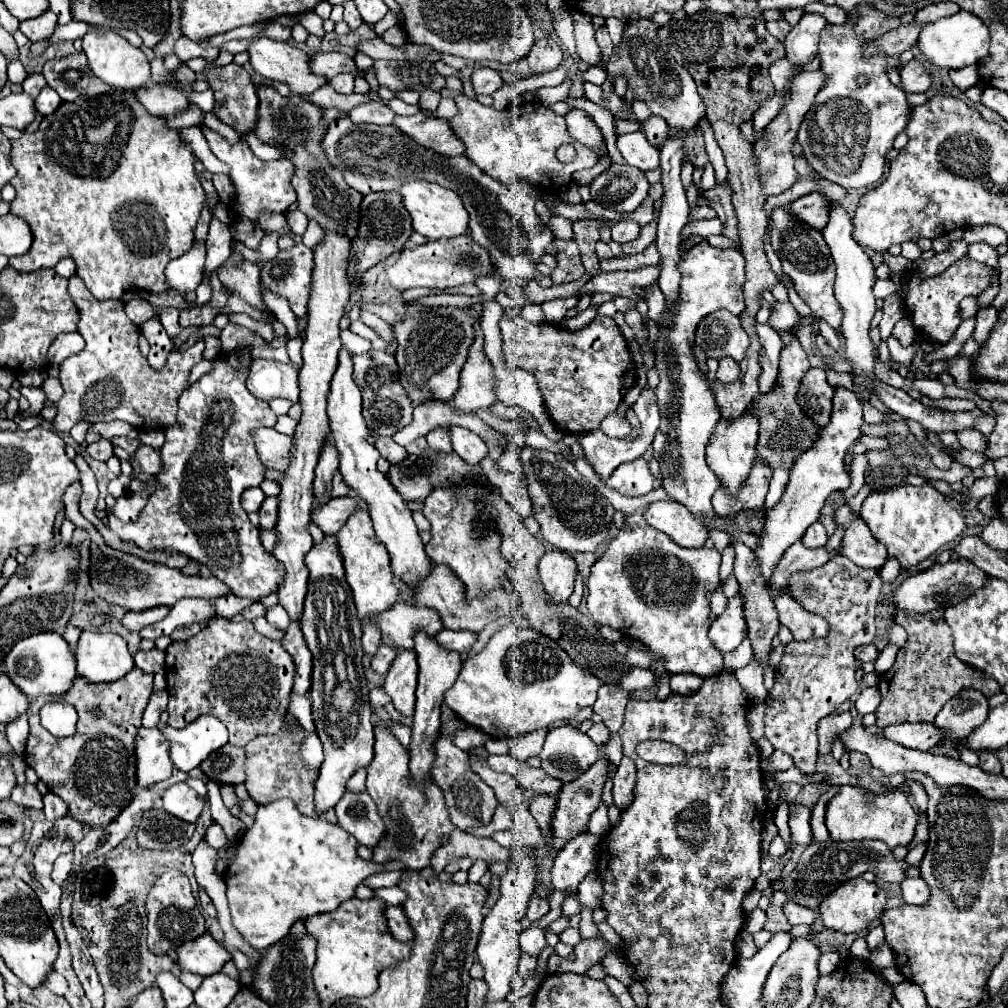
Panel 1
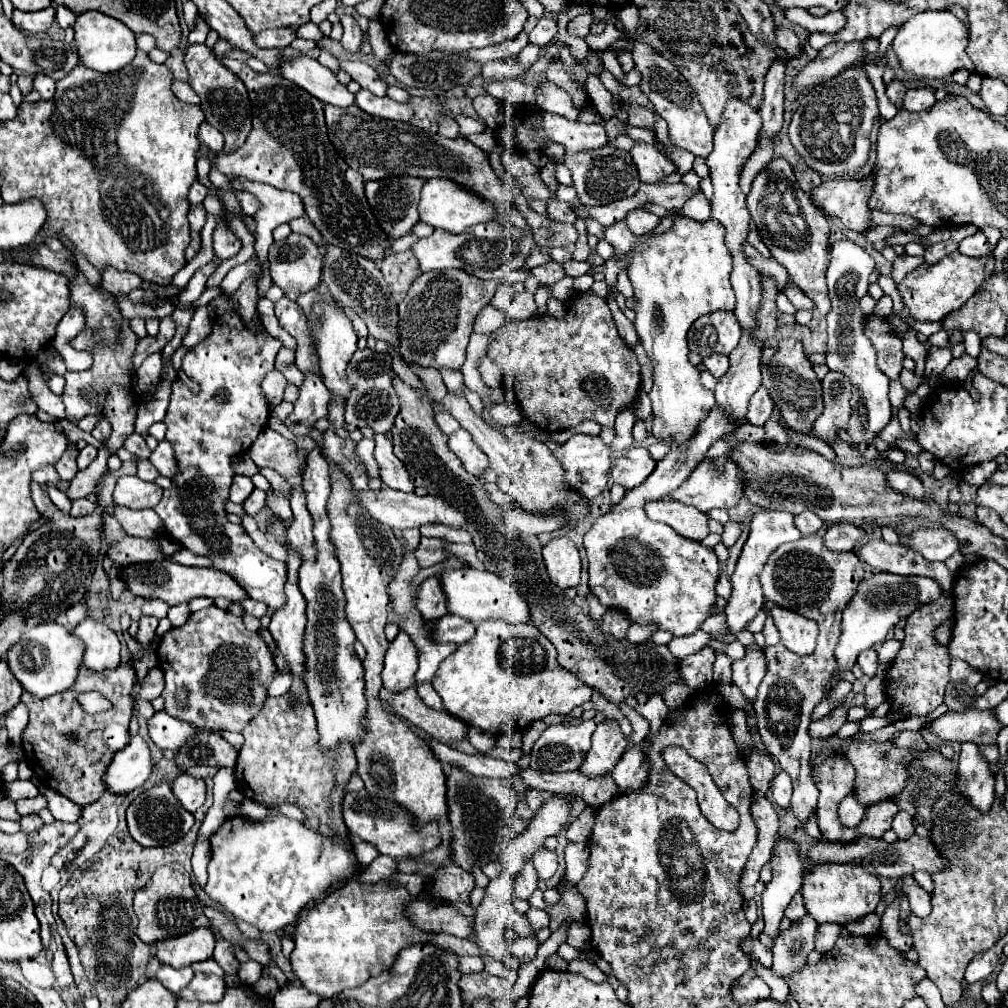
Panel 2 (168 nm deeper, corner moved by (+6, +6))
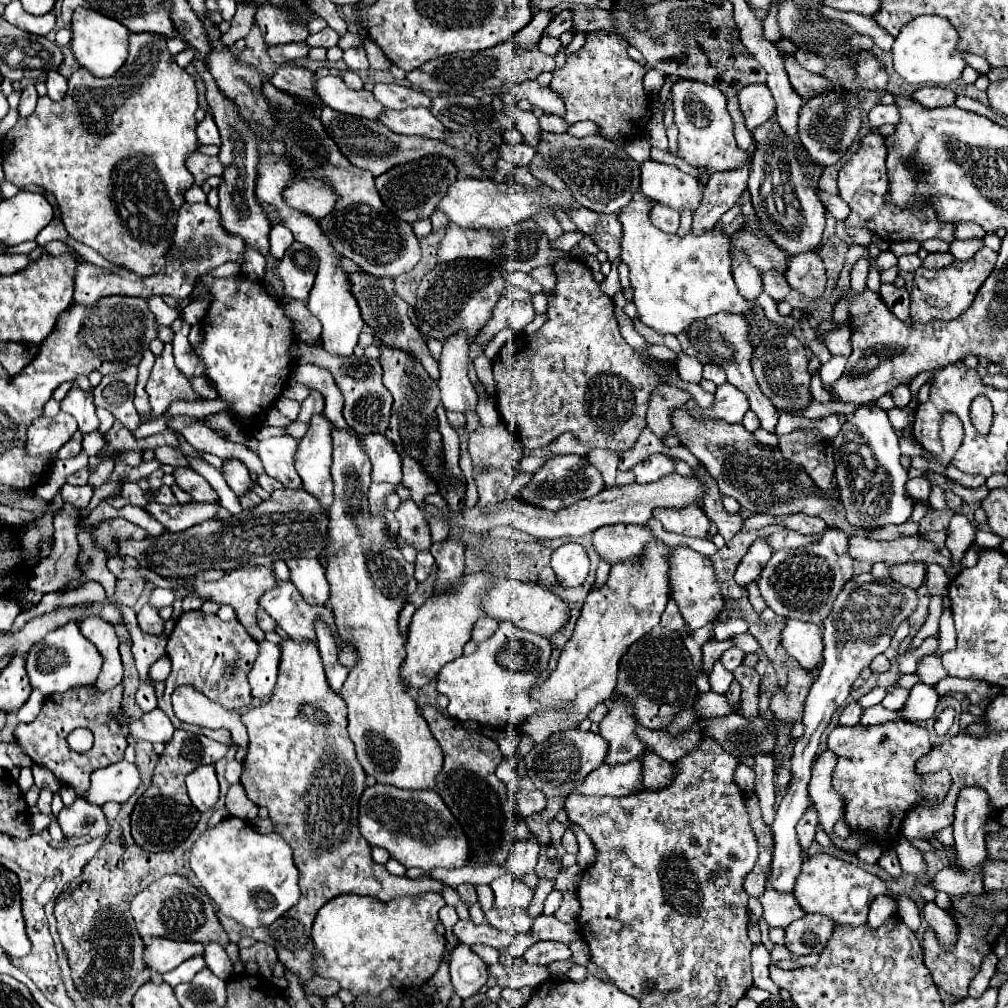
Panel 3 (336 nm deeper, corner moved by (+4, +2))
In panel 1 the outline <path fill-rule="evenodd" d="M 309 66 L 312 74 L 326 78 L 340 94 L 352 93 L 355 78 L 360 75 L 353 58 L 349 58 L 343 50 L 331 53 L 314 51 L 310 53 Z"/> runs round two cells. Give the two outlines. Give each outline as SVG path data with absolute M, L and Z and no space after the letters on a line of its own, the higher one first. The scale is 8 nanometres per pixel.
M343 50L331 53L314 51L310 53L309 66L312 74L328 81L340 73L353 73L355 77L360 75L359 67L355 65L353 58L349 58Z
M340 73L329 80L329 82L330 86L332 86L338 93L350 94L353 92L355 86L355 78L353 73Z

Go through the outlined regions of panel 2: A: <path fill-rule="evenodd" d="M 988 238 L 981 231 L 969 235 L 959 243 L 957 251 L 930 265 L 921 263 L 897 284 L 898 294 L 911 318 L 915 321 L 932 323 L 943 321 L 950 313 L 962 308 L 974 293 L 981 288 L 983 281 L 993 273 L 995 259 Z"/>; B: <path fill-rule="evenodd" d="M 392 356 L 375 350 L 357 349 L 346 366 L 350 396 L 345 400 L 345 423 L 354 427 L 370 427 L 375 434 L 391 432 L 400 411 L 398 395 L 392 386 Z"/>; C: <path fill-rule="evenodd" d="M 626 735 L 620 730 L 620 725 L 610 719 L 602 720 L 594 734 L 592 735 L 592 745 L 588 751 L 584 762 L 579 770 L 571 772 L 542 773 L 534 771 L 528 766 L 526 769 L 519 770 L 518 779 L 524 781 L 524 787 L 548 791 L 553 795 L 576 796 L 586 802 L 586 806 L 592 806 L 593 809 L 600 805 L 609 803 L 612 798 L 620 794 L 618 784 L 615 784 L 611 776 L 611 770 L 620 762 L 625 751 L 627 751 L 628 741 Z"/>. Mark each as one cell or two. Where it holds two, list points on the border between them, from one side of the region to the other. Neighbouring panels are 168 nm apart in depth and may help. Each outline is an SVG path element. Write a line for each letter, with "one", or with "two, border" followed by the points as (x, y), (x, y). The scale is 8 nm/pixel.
A: two, border (957, 250), (968, 256), (991, 254)
B: one
C: two, border (579, 770), (588, 776), (610, 773)

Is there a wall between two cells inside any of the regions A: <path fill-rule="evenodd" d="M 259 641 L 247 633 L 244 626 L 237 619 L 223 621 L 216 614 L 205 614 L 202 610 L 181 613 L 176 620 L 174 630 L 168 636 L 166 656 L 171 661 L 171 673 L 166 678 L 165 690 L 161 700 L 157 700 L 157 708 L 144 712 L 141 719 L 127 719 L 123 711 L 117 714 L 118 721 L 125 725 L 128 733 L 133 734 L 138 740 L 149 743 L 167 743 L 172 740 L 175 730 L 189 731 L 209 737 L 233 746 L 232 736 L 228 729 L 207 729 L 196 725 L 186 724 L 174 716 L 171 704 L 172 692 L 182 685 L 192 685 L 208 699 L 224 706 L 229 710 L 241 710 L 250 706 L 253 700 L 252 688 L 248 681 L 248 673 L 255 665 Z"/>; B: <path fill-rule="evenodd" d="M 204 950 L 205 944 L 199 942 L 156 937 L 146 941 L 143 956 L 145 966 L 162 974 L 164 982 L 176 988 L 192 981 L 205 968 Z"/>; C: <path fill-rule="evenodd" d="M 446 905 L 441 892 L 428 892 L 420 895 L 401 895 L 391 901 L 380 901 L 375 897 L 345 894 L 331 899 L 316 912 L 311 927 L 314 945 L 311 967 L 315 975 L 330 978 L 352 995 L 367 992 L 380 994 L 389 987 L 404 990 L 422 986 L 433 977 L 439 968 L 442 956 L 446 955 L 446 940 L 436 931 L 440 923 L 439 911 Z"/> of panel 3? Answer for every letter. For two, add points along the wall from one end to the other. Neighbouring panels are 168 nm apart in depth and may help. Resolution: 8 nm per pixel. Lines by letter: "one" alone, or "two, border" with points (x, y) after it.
A: two, border (157, 708), (165, 714), (175, 729)
B: two, border (201, 955), (187, 958), (162, 974)
C: one

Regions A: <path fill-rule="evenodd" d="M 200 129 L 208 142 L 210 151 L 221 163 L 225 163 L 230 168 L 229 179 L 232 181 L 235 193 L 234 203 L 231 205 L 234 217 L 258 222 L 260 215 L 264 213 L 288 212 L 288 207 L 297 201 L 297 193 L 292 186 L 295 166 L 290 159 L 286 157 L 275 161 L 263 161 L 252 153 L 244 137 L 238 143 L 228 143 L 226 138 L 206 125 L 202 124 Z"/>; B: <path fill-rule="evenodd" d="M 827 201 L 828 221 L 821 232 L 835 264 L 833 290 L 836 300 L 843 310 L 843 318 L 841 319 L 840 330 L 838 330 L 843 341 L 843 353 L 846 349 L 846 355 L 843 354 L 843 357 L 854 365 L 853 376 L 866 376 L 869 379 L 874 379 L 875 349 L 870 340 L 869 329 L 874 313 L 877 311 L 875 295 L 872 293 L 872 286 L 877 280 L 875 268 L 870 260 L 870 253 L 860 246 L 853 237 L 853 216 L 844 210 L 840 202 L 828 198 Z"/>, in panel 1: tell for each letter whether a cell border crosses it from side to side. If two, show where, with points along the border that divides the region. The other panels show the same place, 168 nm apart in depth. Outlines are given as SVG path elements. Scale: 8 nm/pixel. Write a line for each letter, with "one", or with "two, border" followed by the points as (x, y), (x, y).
A: one
B: one

